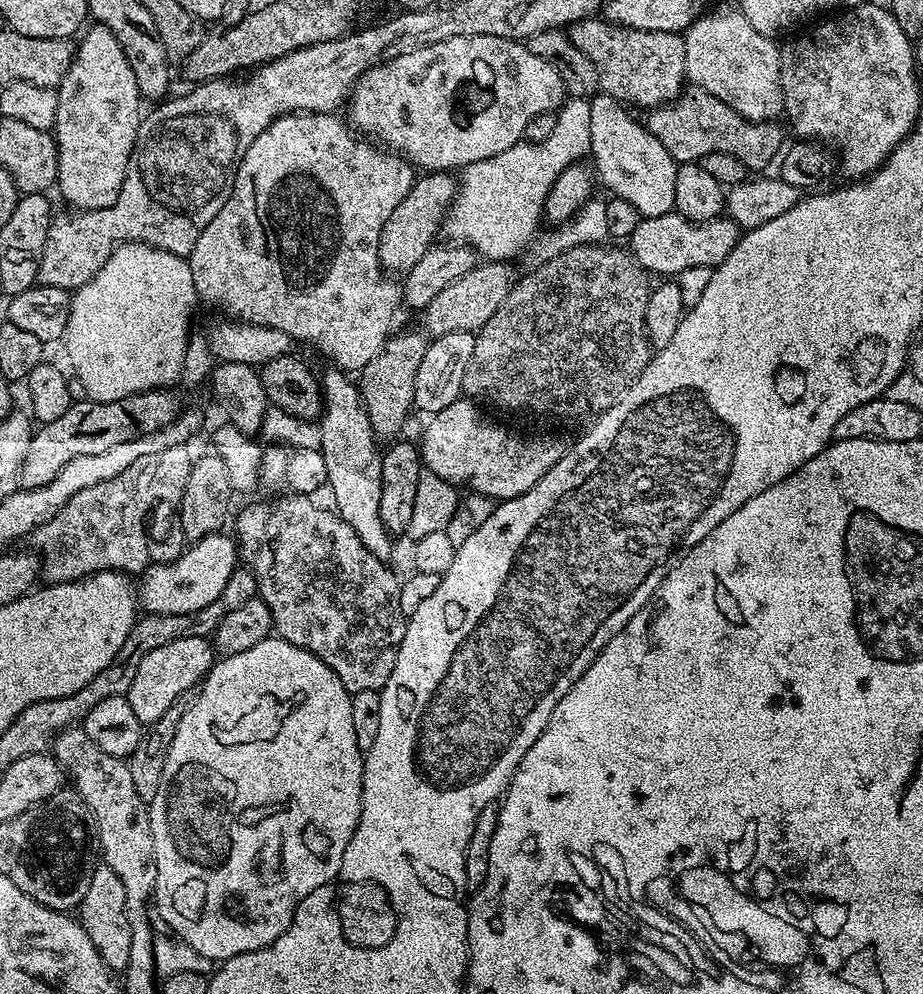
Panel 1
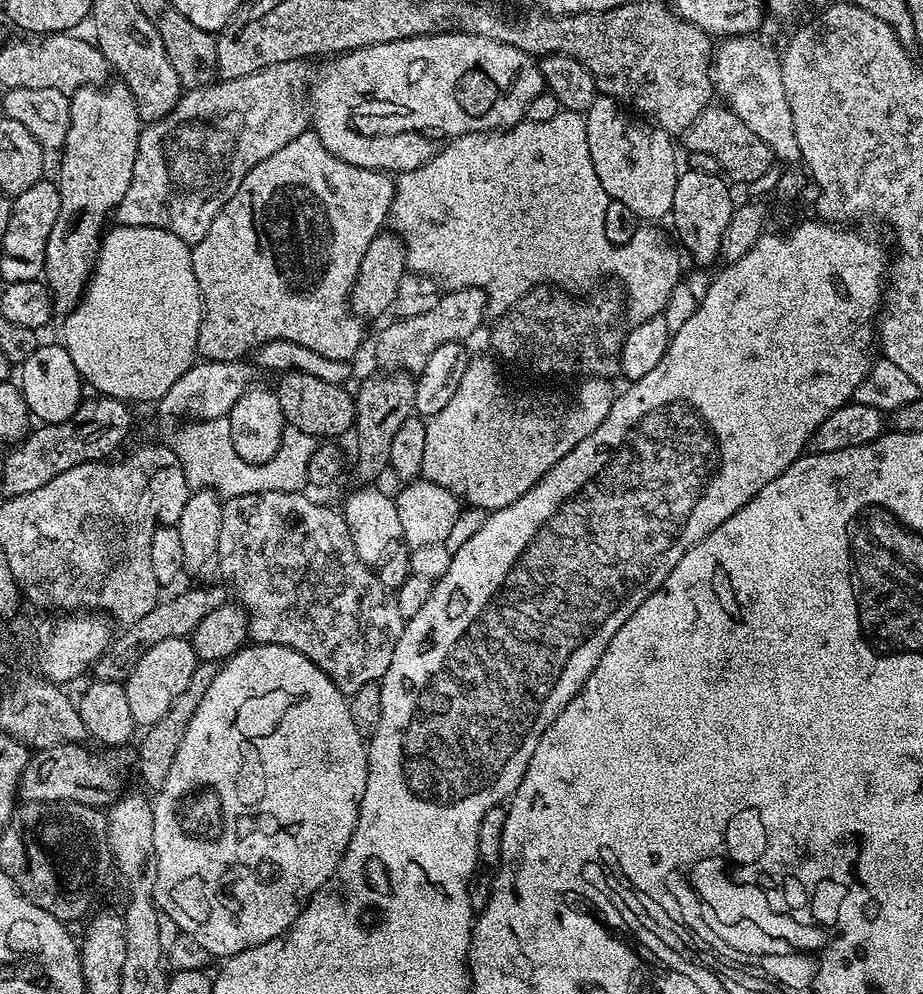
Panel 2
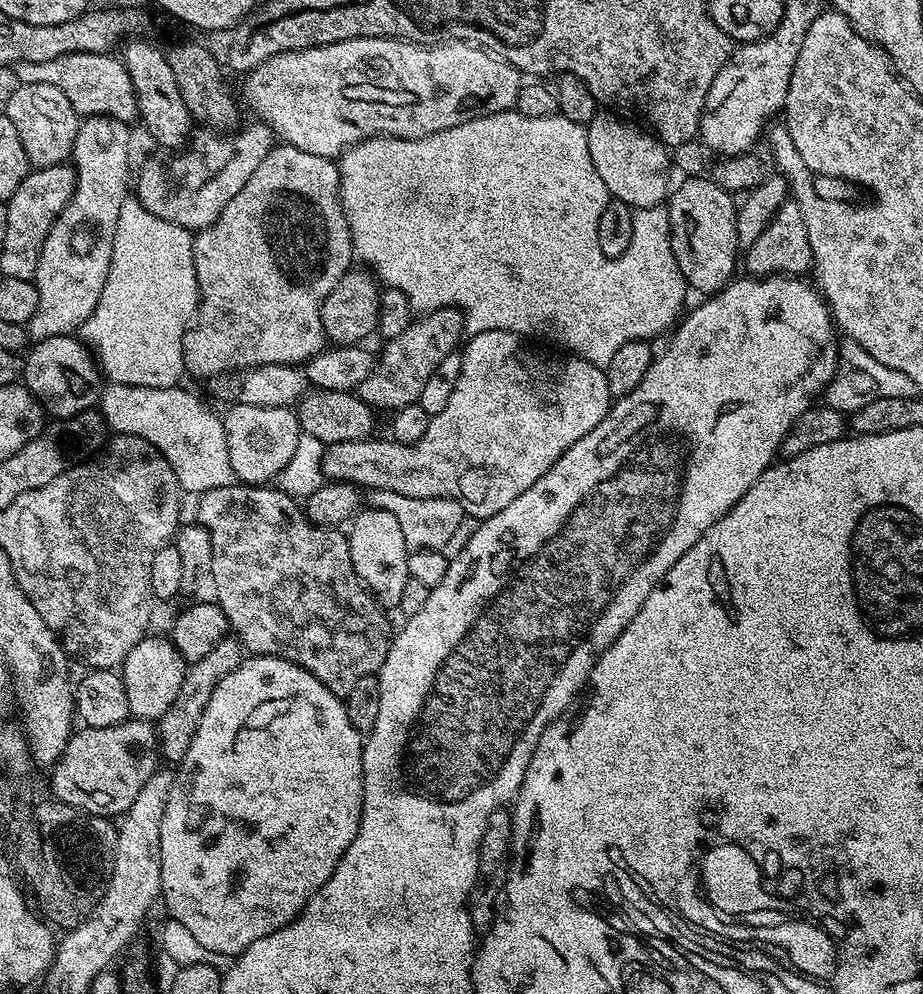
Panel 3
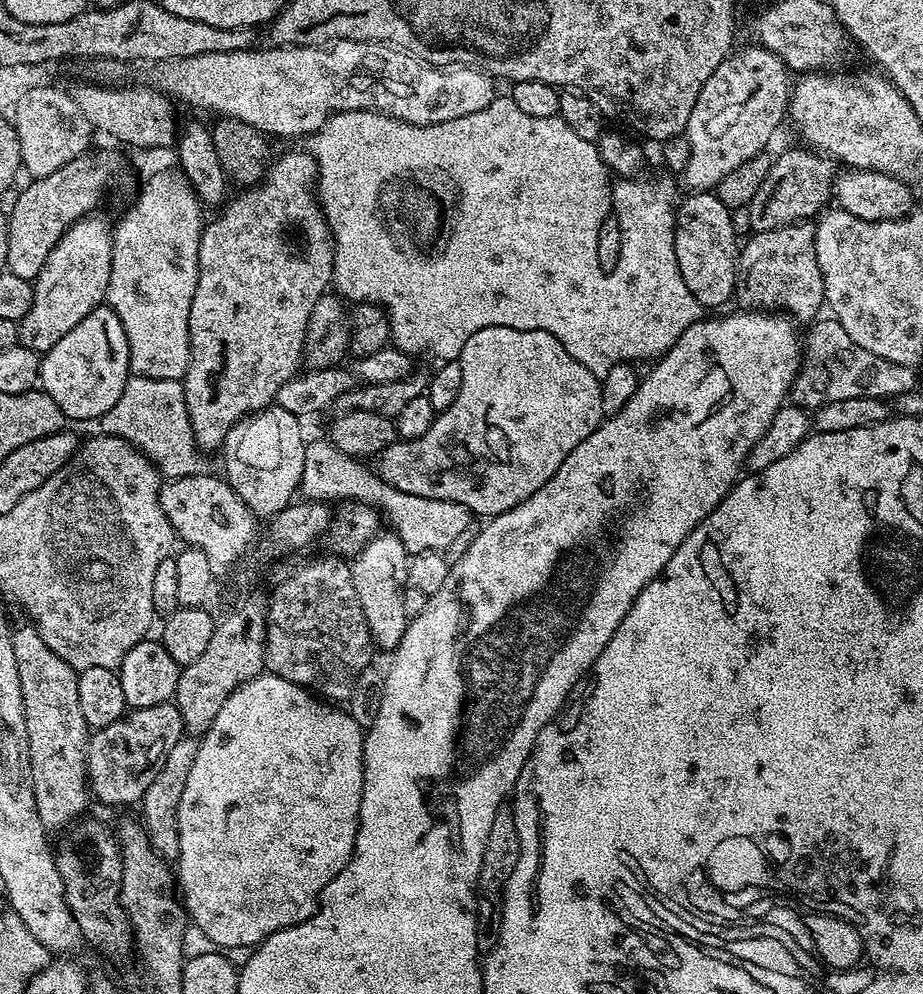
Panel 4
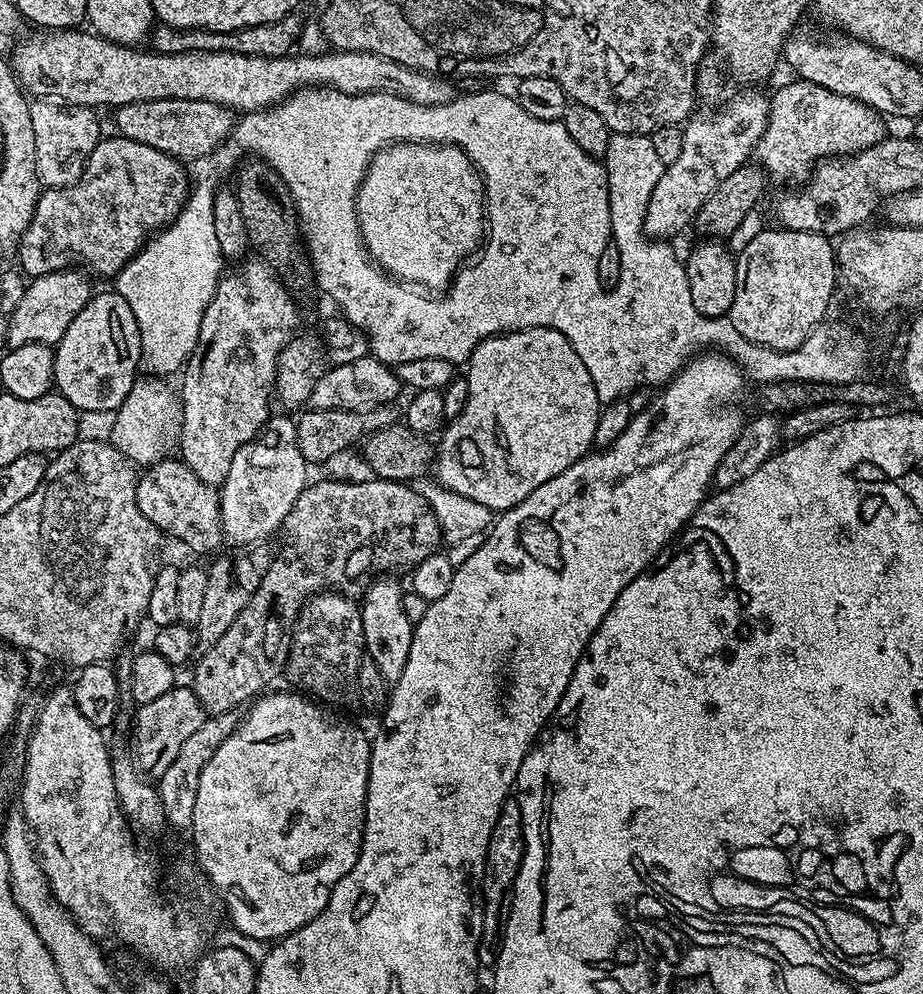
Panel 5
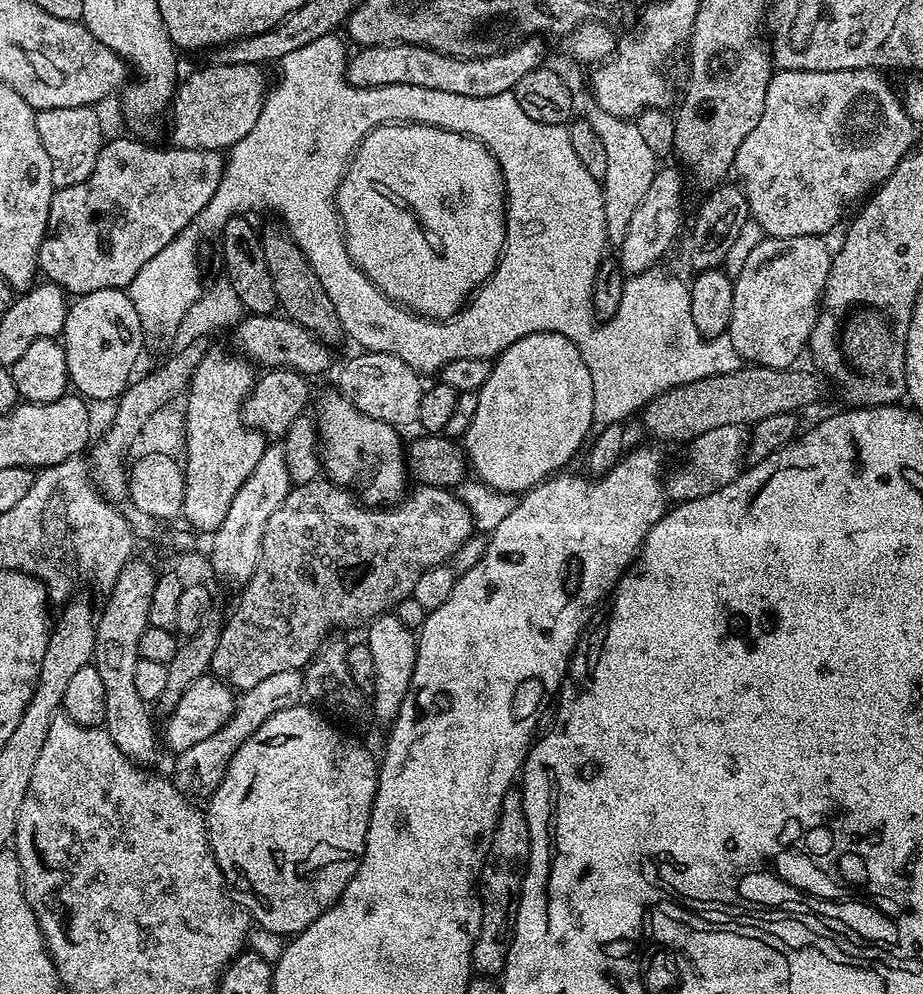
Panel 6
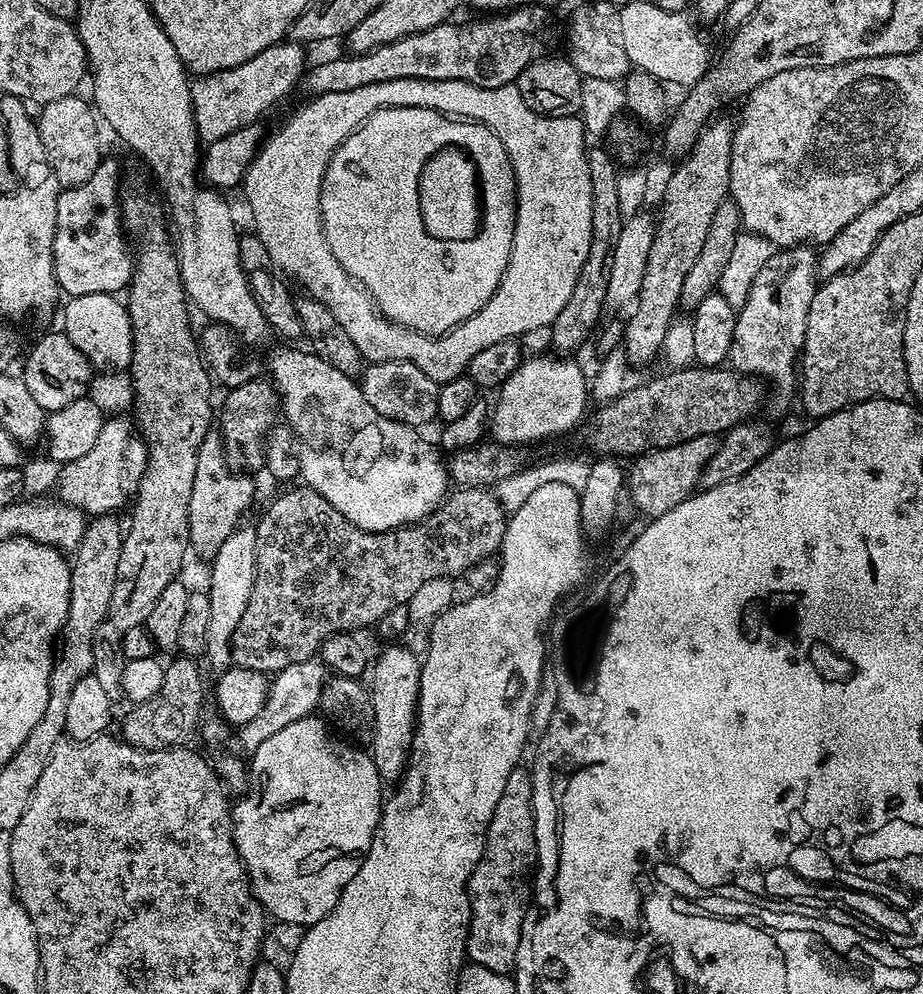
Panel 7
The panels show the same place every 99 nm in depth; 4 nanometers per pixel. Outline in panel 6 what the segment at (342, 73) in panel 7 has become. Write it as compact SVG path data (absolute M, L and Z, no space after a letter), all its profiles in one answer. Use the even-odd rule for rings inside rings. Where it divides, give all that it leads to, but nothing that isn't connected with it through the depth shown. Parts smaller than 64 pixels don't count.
M524 38L521 44L512 49L495 52L492 56L448 56L426 46L417 44L375 44L369 48L361 47L356 53L349 55L346 60L346 75L349 84L359 88L373 88L374 86L426 86L426 90L447 90L449 94L466 94L466 98L490 98L494 94L511 92L538 67L545 63L544 48L539 39Z

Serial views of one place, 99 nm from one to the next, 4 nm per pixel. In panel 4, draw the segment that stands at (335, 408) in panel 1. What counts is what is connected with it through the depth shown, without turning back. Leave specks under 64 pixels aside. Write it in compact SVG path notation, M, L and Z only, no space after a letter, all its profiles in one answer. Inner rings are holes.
M377 534L351 561L354 590L358 590L358 602L362 602L362 614L366 614L366 626L370 626L373 645L377 649L391 650L402 642L409 617L402 606L402 594L408 584L408 557L404 543L394 534Z

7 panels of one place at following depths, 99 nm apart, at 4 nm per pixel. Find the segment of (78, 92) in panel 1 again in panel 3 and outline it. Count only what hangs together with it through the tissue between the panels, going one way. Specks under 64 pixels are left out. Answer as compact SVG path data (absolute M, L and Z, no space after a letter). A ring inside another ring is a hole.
M109 116L81 119L70 157L76 170L76 189L42 246L34 277L38 310L26 326L33 341L73 335L94 314L94 306L102 298L102 286L110 274L118 210L130 196L128 147L132 136L128 131L129 125Z

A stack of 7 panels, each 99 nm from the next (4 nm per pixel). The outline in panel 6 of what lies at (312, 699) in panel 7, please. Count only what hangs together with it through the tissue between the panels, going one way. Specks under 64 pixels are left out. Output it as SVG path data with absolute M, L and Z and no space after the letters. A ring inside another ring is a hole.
M282 670L282 674L270 674L270 678L258 682L258 686L247 689L239 697L234 714L221 728L214 730L214 734L210 734L210 738L190 746L190 750L179 753L175 757L175 783L188 794L200 792L203 788L205 790L217 788L222 782L228 769L228 763L234 758L238 746L242 746L242 742L246 742L246 738L250 738L250 734L254 734L254 730L258 730L258 726L262 726L262 722L266 722L266 718L278 714L278 710L290 710L290 706L299 704L304 699L303 671Z

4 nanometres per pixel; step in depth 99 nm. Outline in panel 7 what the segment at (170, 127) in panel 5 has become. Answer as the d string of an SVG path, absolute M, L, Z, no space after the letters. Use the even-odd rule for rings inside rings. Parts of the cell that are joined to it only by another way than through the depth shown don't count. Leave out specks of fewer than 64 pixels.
M281 42L254 54L250 62L242 66L227 68L209 76L196 76L191 81L192 113L199 139L211 142L242 130L242 126L255 124L263 112L268 112L292 87L301 83L306 71L304 65L305 45L295 42Z

